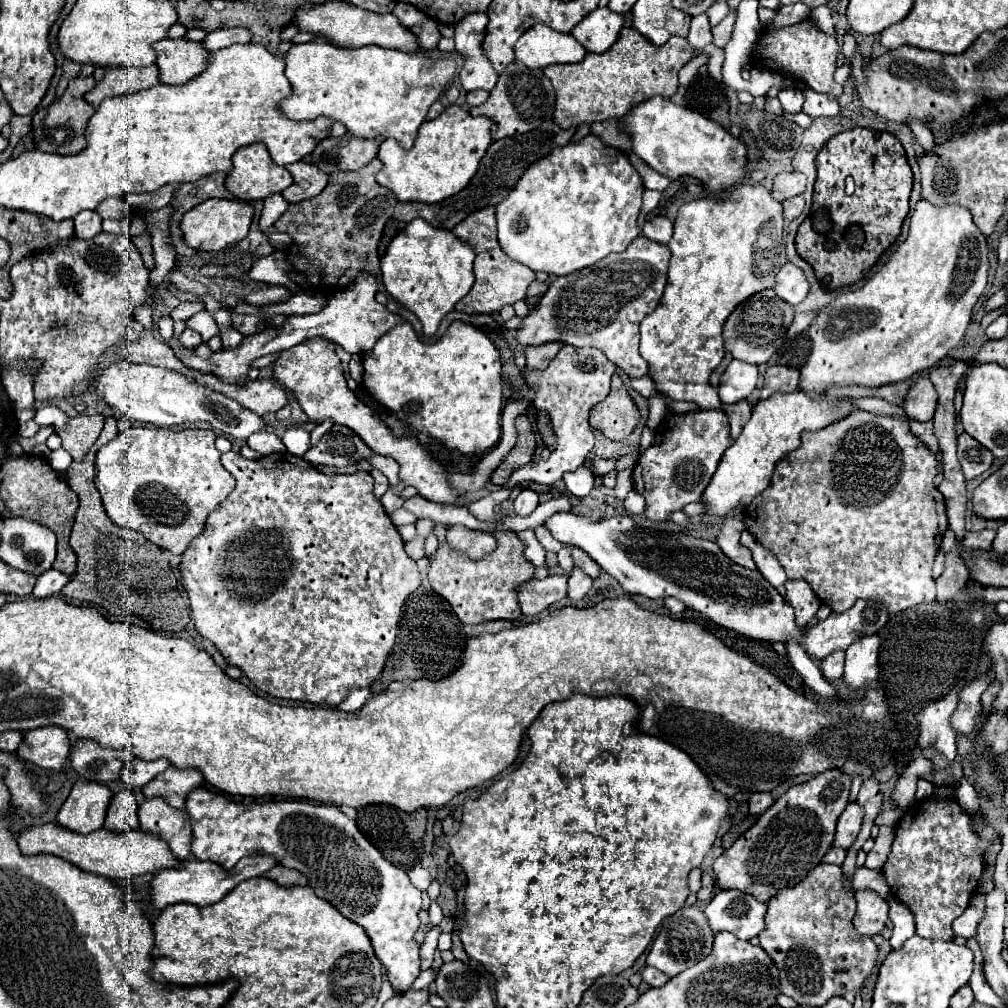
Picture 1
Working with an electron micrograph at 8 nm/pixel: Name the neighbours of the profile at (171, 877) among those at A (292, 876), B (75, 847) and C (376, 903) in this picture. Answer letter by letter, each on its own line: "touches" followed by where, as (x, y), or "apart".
A: touches (269, 869)
B: touches (168, 867)
C: touches (237, 862)

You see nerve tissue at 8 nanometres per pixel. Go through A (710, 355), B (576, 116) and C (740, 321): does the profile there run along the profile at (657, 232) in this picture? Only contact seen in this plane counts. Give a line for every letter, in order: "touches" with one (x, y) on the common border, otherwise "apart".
A: touches (672, 233)
B: apart
C: apart

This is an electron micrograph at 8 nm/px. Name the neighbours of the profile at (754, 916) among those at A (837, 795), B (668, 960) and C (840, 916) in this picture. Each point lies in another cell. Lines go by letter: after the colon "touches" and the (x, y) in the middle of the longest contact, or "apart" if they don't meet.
A: touches (744, 892)
B: touches (707, 921)
C: touches (764, 920)

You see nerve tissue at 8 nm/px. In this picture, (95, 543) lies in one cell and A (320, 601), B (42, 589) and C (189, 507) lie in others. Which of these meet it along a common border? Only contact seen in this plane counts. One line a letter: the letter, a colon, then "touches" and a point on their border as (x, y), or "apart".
A: touches (187, 598)
B: touches (65, 586)
C: touches (105, 508)

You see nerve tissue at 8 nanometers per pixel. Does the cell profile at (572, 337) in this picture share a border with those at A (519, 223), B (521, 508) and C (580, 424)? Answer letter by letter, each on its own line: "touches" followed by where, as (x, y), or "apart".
A: touches (597, 261)
B: apart
C: touches (594, 348)

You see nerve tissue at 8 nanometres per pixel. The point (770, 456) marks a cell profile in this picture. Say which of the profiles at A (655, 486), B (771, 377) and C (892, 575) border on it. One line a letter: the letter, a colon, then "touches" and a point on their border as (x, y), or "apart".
A: touches (715, 471)
B: touches (778, 391)
C: touches (792, 451)

